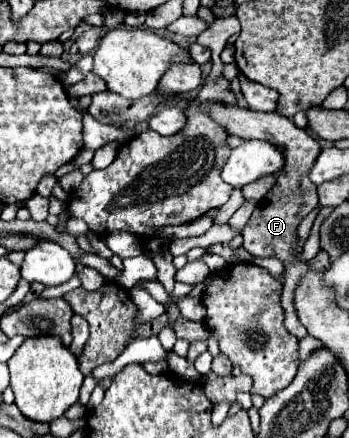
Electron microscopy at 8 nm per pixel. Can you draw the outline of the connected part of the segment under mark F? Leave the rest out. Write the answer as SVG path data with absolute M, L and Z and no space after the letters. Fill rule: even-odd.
M203 102L203 110L207 110L215 122L219 122L229 134L235 134L239 138L257 138L267 140L271 144L285 146L285 170L279 174L275 186L267 192L267 196L257 204L251 220L243 228L243 246L253 256L273 256L281 260L285 266L285 280L283 280L283 294L281 294L281 306L285 310L285 328L297 336L303 338L307 334L305 326L299 322L299 316L295 314L293 306L293 292L295 286L299 286L299 278L307 274L309 266L301 258L301 254L295 250L297 240L297 228L301 220L317 206L317 186L307 178L309 168L313 166L319 144L315 138L311 138L305 130L297 128L289 118L279 116L277 112L253 112L249 108L239 108L237 104L221 104L221 102Z

